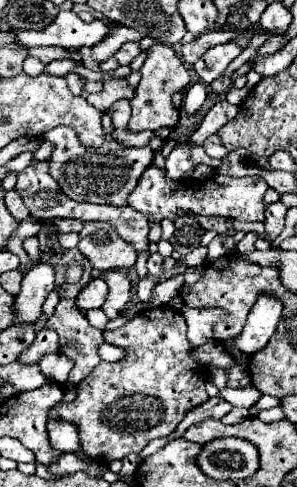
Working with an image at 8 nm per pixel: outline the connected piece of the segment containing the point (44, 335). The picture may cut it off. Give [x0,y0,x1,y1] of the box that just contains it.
[16,328,58,364]

